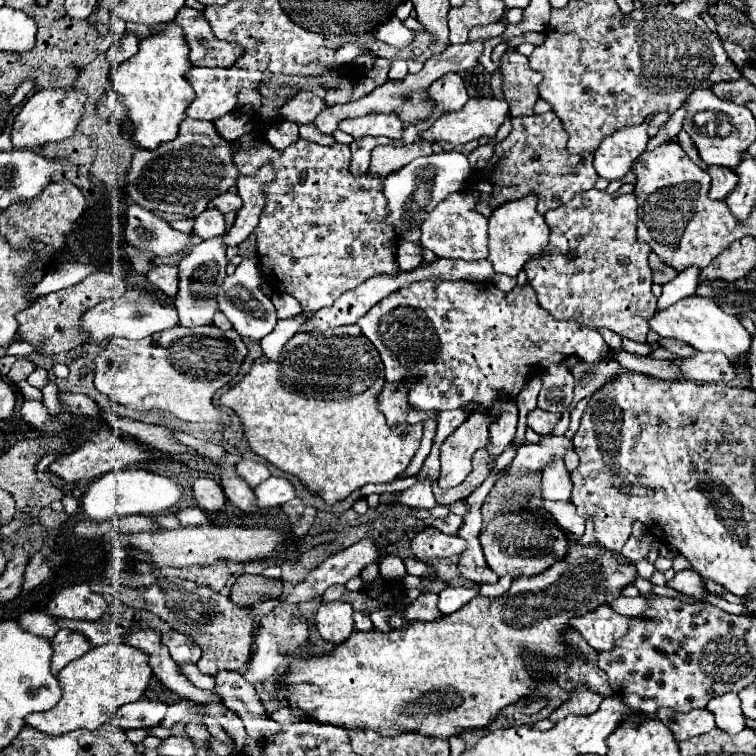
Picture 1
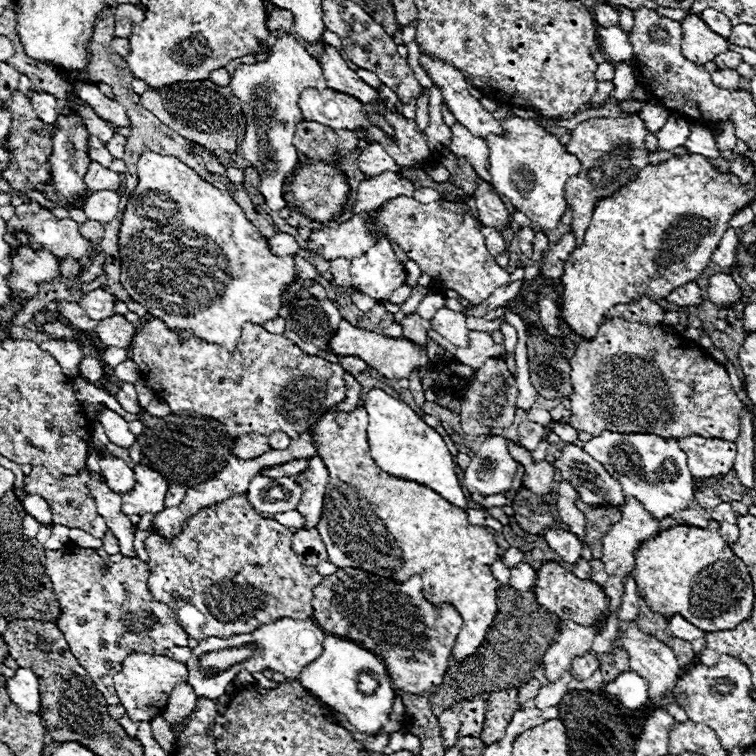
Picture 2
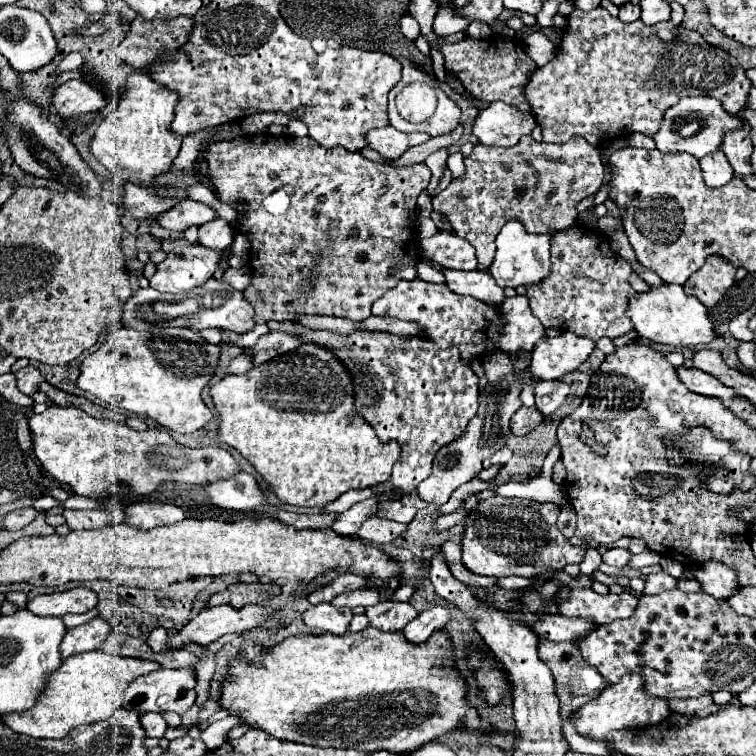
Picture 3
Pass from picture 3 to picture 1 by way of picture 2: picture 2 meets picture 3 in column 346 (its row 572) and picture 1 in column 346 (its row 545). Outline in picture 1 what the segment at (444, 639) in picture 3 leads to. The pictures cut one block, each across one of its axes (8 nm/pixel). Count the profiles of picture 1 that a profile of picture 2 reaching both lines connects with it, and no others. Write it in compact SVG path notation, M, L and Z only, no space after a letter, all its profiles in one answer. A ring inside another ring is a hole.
M568 532L568 554L564 560L558 560L538 576L516 578L510 590L500 598L476 596L470 604L460 608L460 612L442 616L434 622L406 622L404 628L390 632L354 630L334 652L308 660L294 660L290 670L280 678L280 698L284 698L286 692L292 708L304 710L318 722L344 728L372 728L382 736L418 732L448 740L462 730L484 728L502 708L534 694L542 680L552 680L550 672L544 670L544 662L566 658L566 632L574 616L610 604L616 596L622 596L622 588L634 584L636 578L640 576L630 560L618 558L598 544L582 546ZM526 656L534 656L536 662L528 662Z

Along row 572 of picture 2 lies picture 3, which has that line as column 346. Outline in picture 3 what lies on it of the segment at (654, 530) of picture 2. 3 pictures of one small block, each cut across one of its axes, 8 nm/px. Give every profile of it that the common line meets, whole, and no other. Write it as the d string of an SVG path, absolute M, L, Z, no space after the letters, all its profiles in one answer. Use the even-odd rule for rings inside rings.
M332 604L310 606L304 614L304 624L310 628L320 628L330 634L344 634L352 620L350 608L334 608Z

